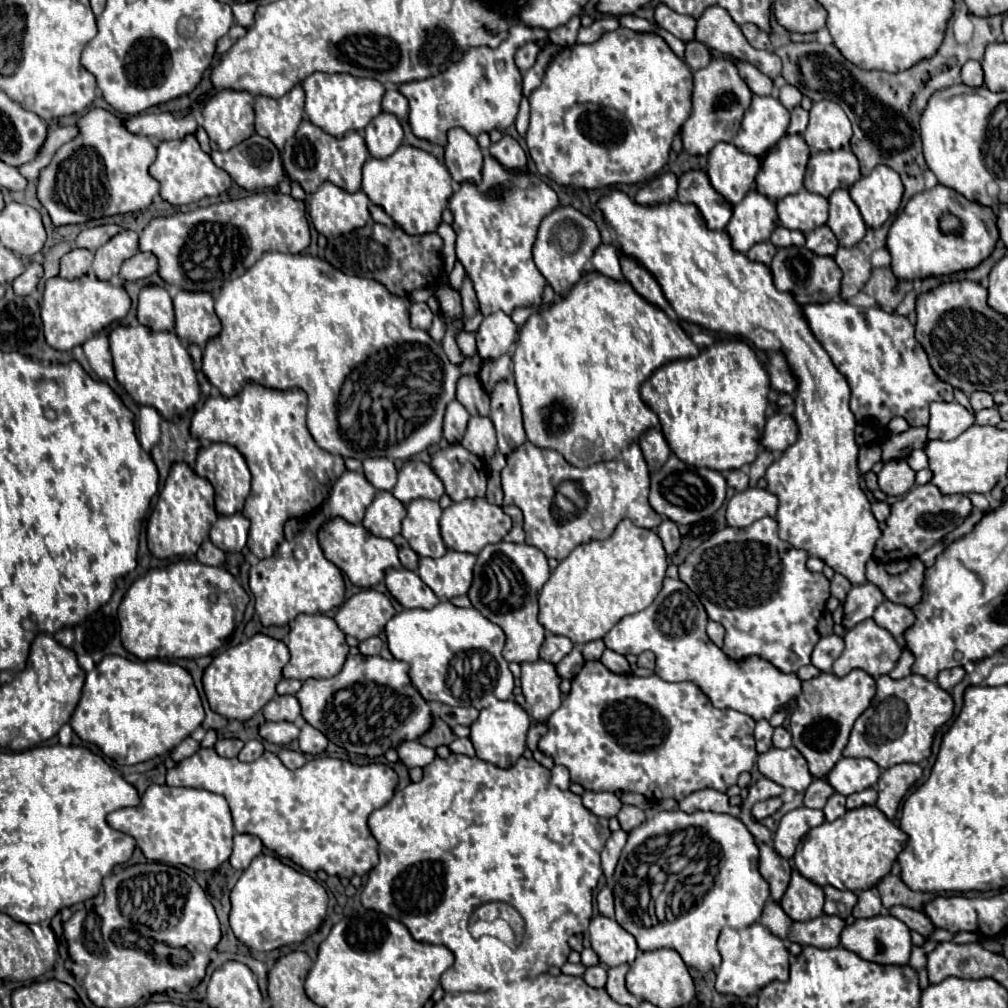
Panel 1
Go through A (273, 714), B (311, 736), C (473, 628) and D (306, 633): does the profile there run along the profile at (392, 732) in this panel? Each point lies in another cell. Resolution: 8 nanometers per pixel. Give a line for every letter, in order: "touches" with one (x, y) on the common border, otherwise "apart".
A: touches (299, 706)
B: touches (317, 730)
C: touches (411, 680)
D: touches (330, 676)

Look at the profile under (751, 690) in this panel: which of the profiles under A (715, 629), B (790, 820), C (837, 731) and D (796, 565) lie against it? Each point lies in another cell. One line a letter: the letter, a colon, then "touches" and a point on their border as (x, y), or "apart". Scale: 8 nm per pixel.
A: touches (709, 636)
B: apart
C: touches (800, 690)
D: touches (762, 659)

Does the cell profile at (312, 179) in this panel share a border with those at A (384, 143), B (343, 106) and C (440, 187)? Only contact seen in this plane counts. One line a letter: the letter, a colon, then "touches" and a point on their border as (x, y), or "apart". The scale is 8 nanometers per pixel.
A: touches (365, 145)
B: touches (328, 132)
C: touches (362, 172)

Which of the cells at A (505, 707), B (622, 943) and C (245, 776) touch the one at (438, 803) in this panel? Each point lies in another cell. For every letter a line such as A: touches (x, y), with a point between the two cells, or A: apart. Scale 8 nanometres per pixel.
A: touches (496, 764)
B: touches (588, 922)
C: touches (371, 831)

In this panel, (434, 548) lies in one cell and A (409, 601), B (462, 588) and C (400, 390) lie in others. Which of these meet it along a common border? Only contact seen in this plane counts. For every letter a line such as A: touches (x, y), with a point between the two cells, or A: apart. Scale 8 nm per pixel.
A: apart
B: touches (432, 556)
C: apart

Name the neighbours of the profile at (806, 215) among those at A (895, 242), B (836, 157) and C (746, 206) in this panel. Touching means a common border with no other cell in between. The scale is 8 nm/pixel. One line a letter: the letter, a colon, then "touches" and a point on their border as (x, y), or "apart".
A: apart
B: touches (815, 192)
C: touches (776, 213)

